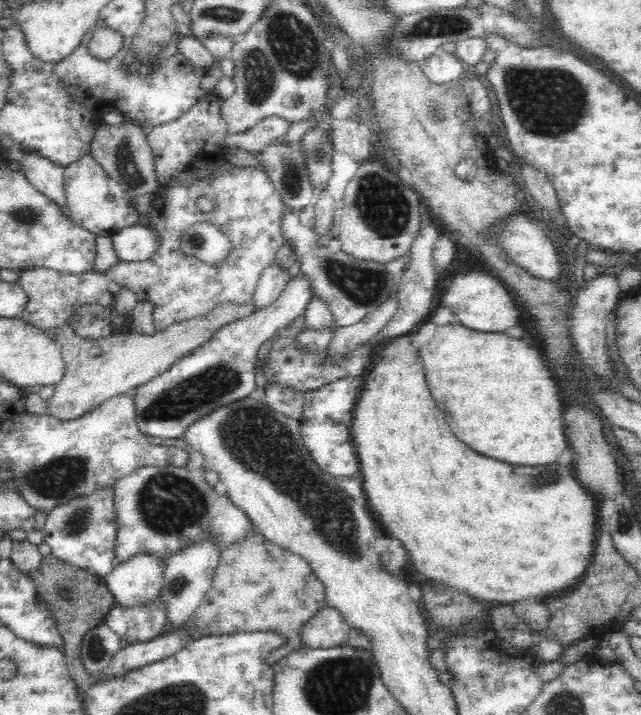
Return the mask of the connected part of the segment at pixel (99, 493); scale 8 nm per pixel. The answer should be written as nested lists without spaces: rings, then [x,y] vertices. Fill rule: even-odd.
[[[104,485],[94,492],[72,496],[70,500],[58,504],[47,513],[46,523],[41,530],[44,533],[44,542],[57,558],[104,577],[115,568],[113,563],[117,559],[117,516],[114,485]]]

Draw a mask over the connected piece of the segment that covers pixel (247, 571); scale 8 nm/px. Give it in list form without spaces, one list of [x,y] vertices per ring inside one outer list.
[[[254,528],[243,537],[224,545],[218,567],[206,596],[192,611],[184,628],[203,635],[270,630],[288,637],[286,646],[267,658],[274,666],[302,646],[302,630],[313,615],[326,606],[325,586],[306,560],[290,548],[272,543]]]

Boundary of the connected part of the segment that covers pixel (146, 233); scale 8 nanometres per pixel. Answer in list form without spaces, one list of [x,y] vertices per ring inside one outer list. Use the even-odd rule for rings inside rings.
[[[139,217],[134,223],[126,225],[120,229],[120,232],[112,238],[114,241],[114,249],[118,252],[120,260],[126,262],[148,260],[158,252],[160,244],[162,244],[163,236],[158,229],[148,222],[148,217]]]

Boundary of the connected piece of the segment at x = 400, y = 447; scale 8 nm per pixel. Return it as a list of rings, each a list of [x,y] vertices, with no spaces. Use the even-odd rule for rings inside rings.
[[[408,335],[390,340],[382,348],[377,362],[366,371],[366,382],[364,382],[364,388],[362,388],[360,398],[356,402],[354,420],[350,428],[356,454],[360,461],[362,486],[366,493],[367,505],[376,512],[382,521],[382,525],[386,528],[386,535],[398,537],[404,543],[404,547],[412,559],[414,569],[425,574],[430,580],[468,594],[471,598],[483,601],[485,604],[512,605],[520,600],[528,600],[528,598],[546,600],[546,598],[564,594],[564,592],[572,590],[584,578],[586,571],[592,564],[592,550],[596,550],[601,513],[607,511],[599,496],[587,489],[575,476],[574,462],[560,464],[556,461],[538,467],[510,464],[503,460],[496,460],[491,456],[484,456],[458,439],[451,428],[448,428],[444,414],[440,412],[429,391],[419,351],[412,346]]]

